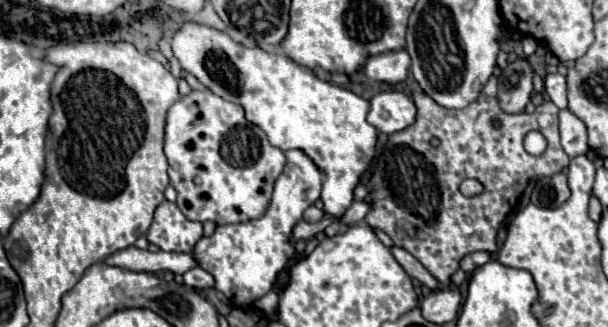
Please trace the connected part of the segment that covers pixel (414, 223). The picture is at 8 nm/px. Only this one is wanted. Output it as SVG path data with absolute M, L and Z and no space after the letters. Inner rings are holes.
M491 77L477 101L465 109L445 109L425 93L411 95L417 105L417 121L389 135L383 153L375 161L373 189L367 195L375 203L365 221L383 229L395 245L419 259L441 285L449 283L467 253L497 251L497 229L533 179L555 175L569 167L569 155L559 143L559 109L545 101L531 115L507 115L499 109L495 93L497 79ZM533 129L543 131L549 143L539 157L523 149L523 137ZM463 179L477 179L483 185L483 193L465 197L459 191Z

